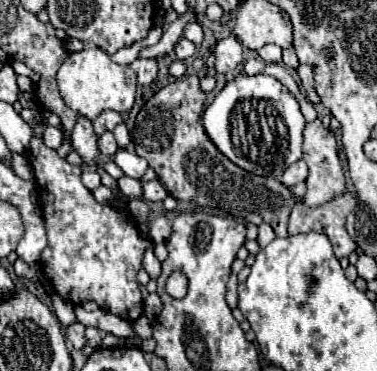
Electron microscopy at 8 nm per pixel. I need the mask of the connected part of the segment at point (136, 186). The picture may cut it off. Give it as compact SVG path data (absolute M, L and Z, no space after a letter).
M121 177L121 191L131 199L143 197L143 185L139 179L133 179L133 177Z

